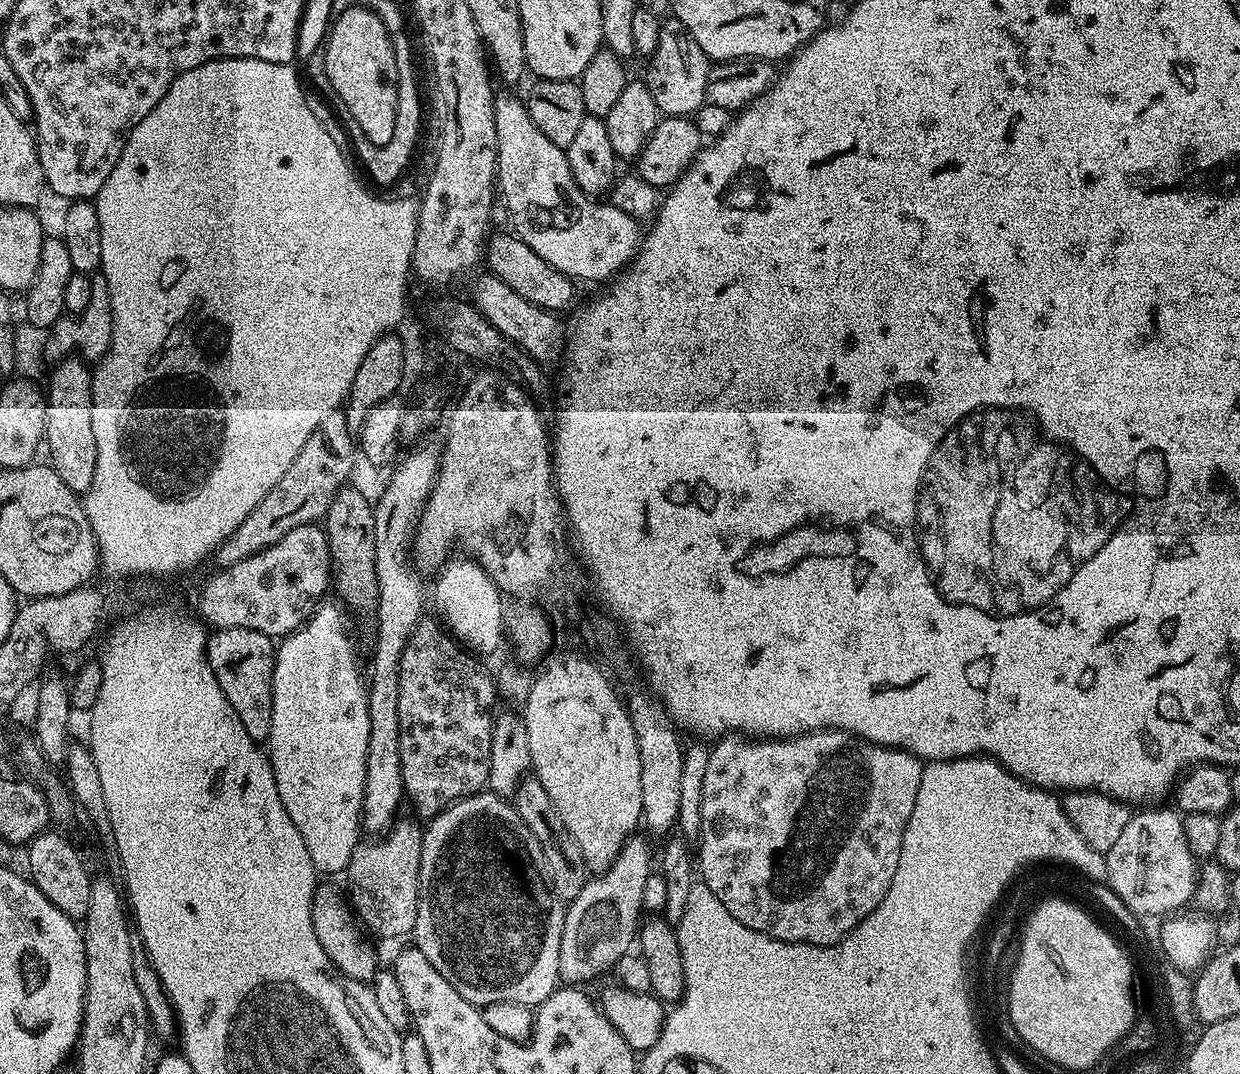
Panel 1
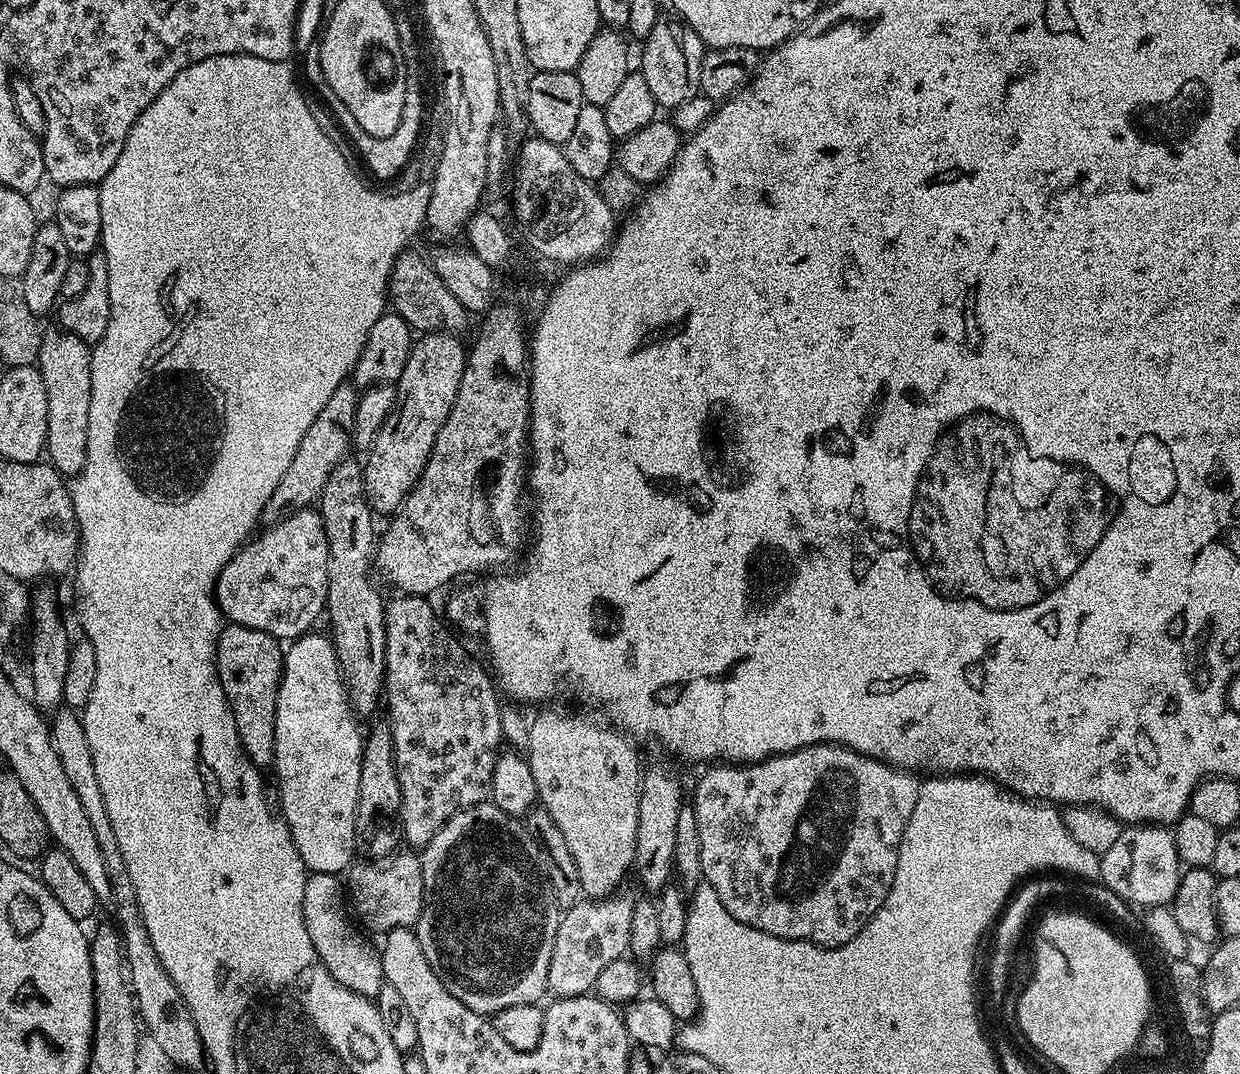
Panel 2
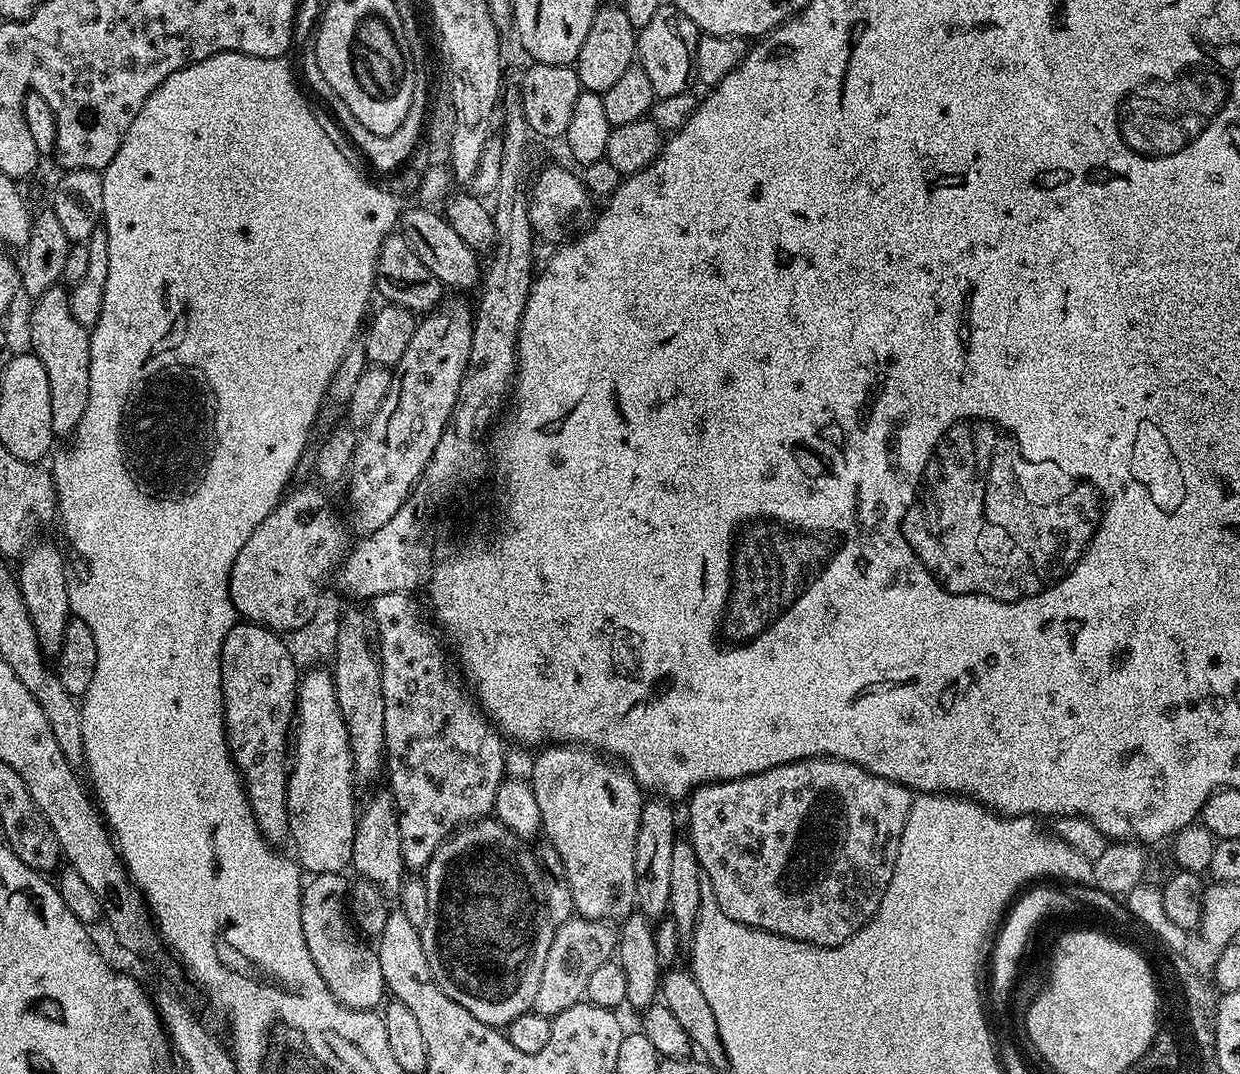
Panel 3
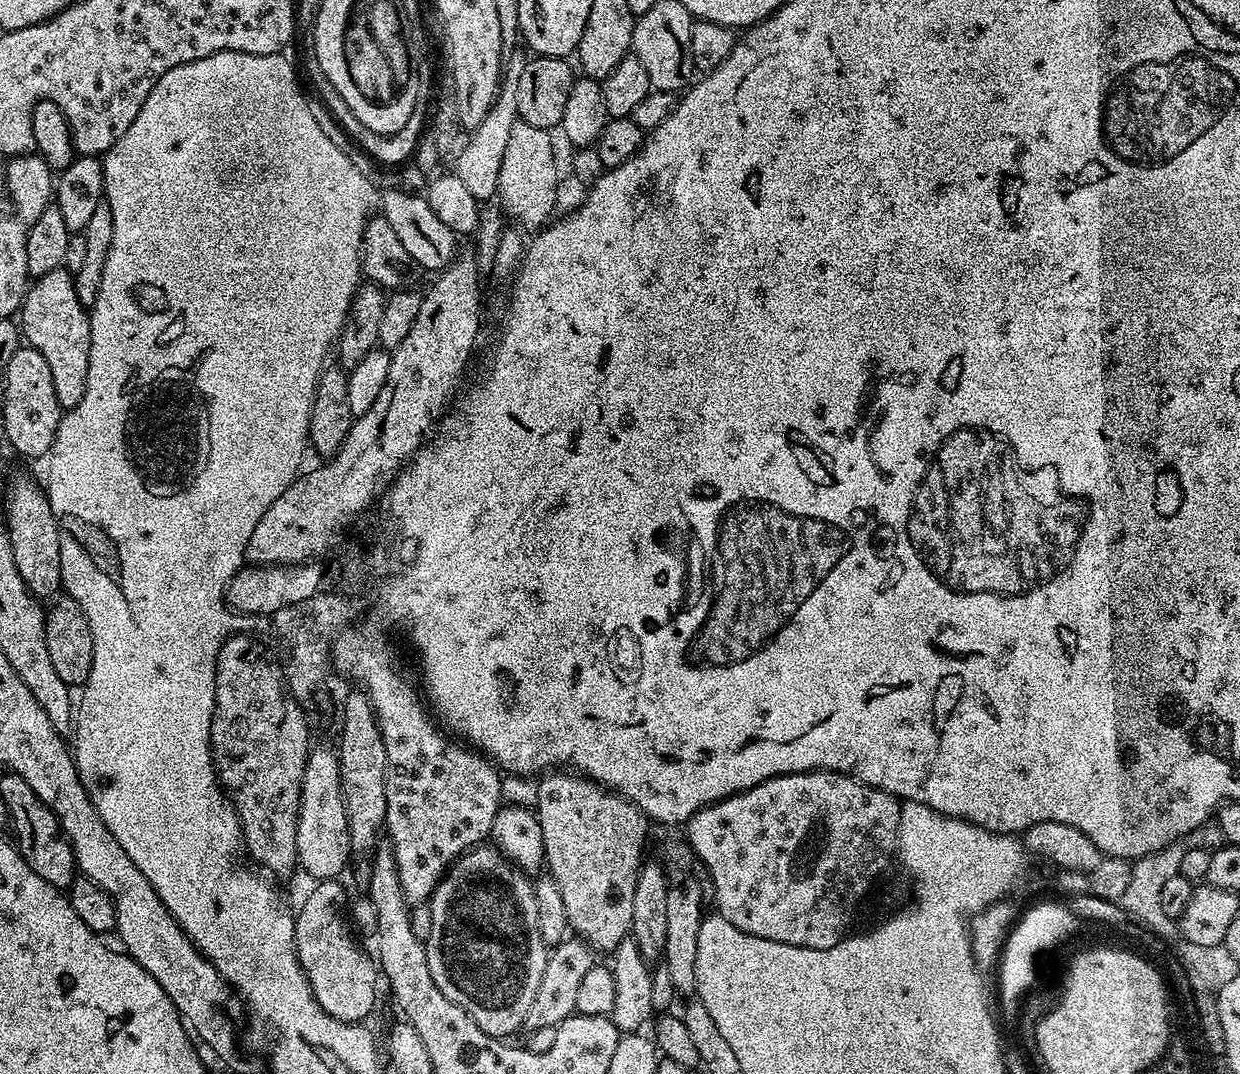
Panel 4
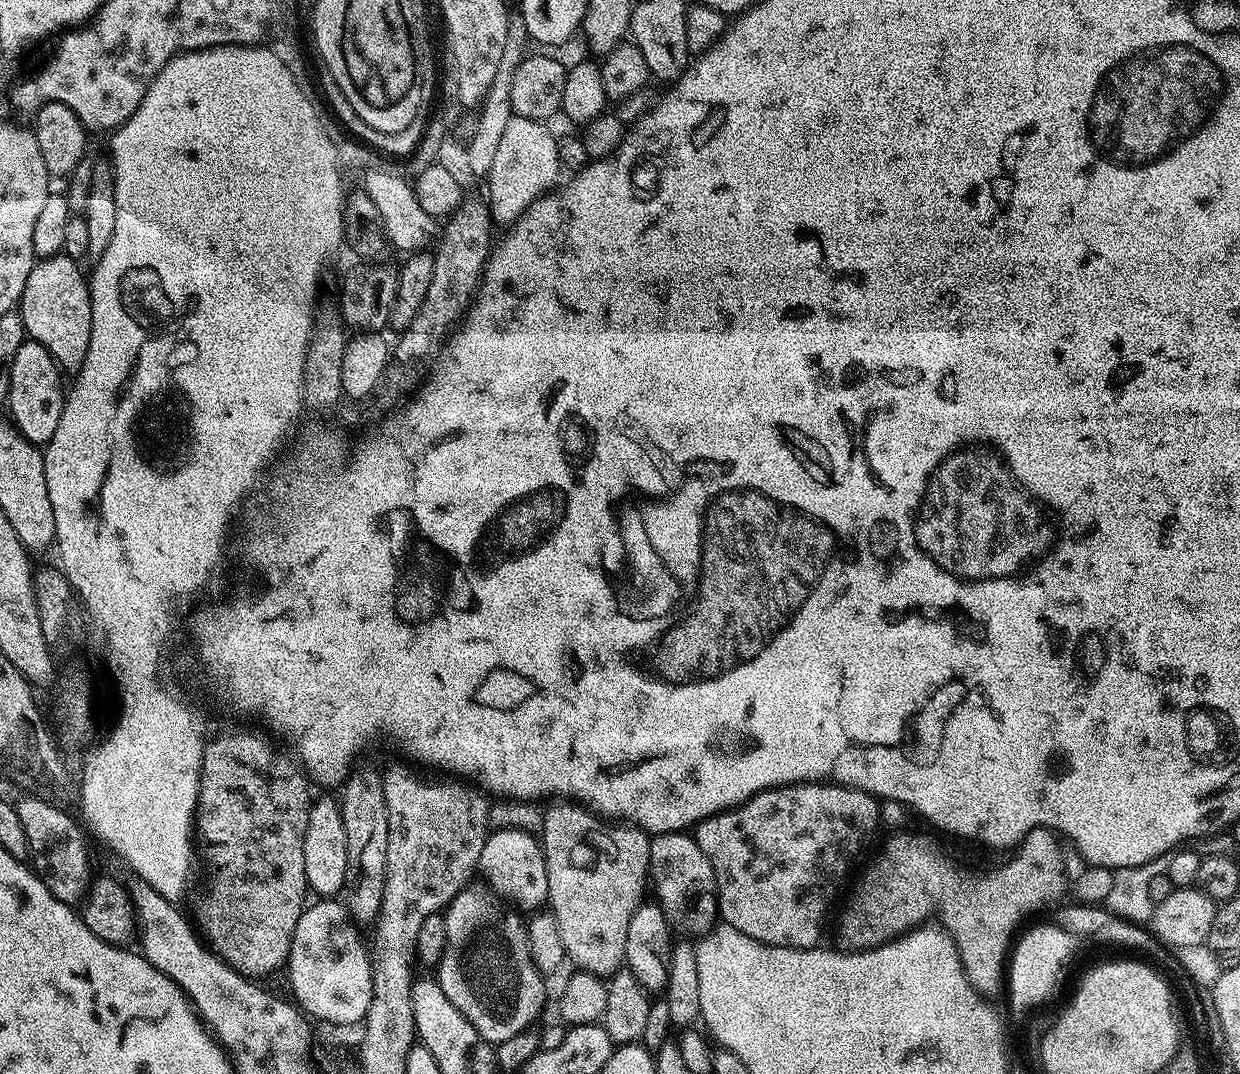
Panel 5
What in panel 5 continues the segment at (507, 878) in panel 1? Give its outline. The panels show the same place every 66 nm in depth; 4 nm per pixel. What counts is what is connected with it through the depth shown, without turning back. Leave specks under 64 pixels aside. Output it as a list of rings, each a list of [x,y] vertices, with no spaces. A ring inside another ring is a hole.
[[[472,887],[461,888],[443,909],[444,949],[440,951],[440,959],[435,965],[434,979],[440,985],[442,994],[450,998],[452,1005],[472,1023],[481,1038],[497,1046],[520,1031],[533,1027],[536,1015],[544,1008],[545,977],[534,964],[525,917],[520,917],[515,907],[507,908],[500,901],[502,896],[499,891],[491,887]]]

